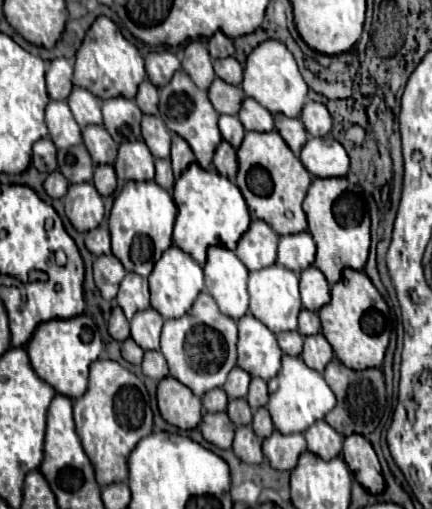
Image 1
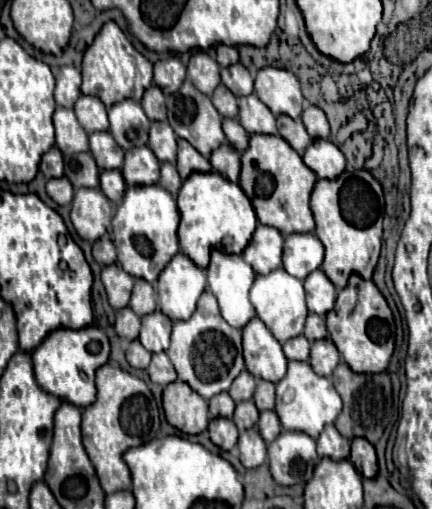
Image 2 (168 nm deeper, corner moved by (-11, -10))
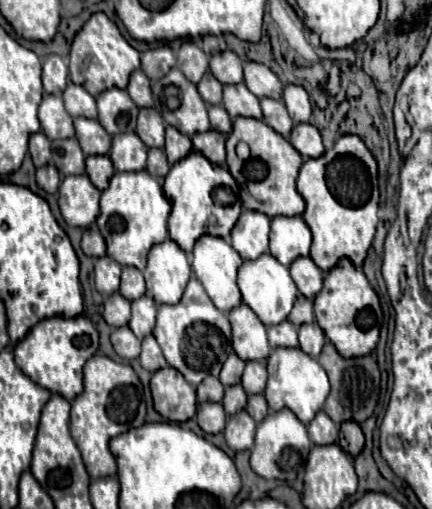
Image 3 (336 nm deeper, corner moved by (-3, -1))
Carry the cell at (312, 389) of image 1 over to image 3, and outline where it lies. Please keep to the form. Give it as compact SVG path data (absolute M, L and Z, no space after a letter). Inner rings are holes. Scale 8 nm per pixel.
M300 347L296 349L274 349L268 359L268 385L264 391L264 397L268 401L268 407L272 411L280 411L280 407L288 407L294 411L294 415L308 425L316 411L322 409L328 393L330 393L330 383L326 377L326 371L320 367L320 363L306 355L304 351L300 351Z

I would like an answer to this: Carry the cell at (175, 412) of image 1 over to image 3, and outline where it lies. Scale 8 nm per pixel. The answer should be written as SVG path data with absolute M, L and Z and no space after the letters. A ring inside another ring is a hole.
M162 367L150 379L154 409L170 421L188 421L196 415L196 389L174 367Z

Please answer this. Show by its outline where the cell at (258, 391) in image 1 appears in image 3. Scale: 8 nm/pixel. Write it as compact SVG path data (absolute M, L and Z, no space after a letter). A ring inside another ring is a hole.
M248 361L244 375L242 375L242 387L246 391L246 395L254 395L254 393L262 393L266 387L266 365L264 361Z

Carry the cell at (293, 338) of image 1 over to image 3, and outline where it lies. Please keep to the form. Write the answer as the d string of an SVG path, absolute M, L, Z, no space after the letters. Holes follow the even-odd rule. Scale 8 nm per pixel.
M282 321L278 325L268 327L268 345L276 347L296 347L298 345L298 329L290 321Z

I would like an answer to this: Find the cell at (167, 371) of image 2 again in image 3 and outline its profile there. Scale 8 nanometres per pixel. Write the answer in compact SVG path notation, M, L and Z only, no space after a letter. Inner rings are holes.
M148 335L148 337L142 339L140 363L142 363L142 367L144 367L146 371L150 371L150 373L154 373L154 371L158 371L158 369L162 369L162 367L168 365L166 359L164 359L164 355L162 355L160 345L158 345L156 339L154 339L154 335Z

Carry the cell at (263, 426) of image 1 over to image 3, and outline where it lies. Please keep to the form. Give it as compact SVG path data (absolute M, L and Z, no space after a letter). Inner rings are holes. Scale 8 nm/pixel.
M250 395L246 411L252 415L252 419L256 423L260 423L260 419L264 419L264 415L268 415L268 403L266 403L264 395Z

